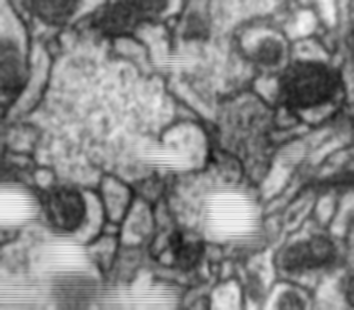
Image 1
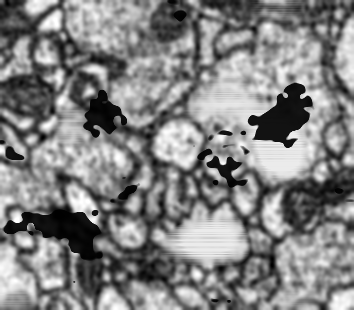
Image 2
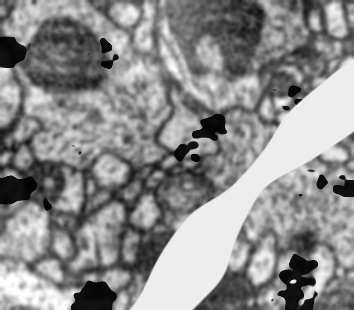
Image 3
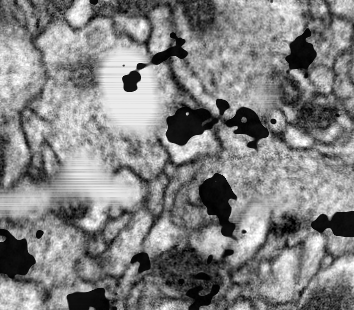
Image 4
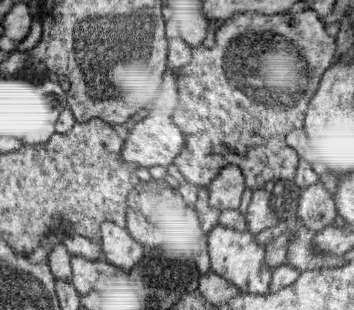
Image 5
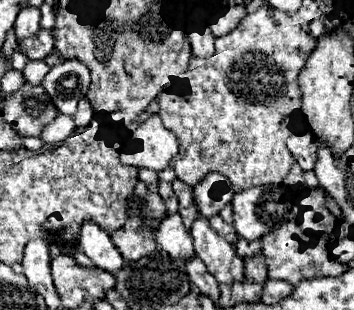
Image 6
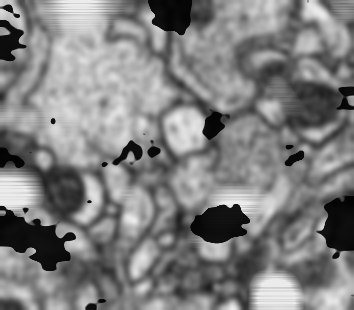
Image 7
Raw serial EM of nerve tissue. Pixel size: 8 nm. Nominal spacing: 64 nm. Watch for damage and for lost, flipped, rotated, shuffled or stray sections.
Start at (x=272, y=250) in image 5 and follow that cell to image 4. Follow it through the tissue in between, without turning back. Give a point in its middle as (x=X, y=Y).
(x=91, y=269)

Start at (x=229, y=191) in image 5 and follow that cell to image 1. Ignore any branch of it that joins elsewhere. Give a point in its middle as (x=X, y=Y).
(x=116, y=196)

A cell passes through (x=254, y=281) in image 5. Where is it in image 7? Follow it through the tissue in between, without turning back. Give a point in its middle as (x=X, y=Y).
(x=137, y=215)

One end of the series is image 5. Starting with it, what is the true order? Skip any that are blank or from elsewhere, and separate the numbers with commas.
5, 3, 6, 4, 2, 7, 1

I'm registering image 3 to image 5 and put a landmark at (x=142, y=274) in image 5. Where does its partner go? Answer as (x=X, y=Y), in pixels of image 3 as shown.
(x=242, y=295)

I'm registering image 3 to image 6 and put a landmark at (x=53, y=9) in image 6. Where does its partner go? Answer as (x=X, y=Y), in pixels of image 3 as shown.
(x=302, y=8)

